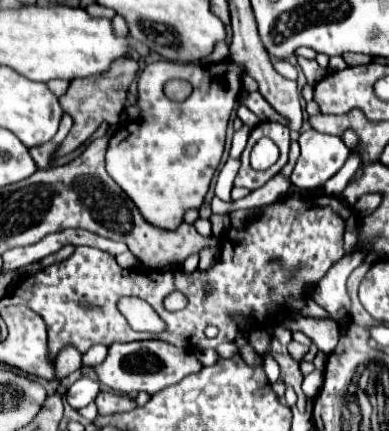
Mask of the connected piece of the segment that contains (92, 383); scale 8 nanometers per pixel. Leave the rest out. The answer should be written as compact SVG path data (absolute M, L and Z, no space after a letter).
M80 378L76 380L68 392L66 392L66 402L72 406L72 408L84 408L88 406L90 402L94 402L94 398L98 396L100 392L100 386L96 380L92 378Z

